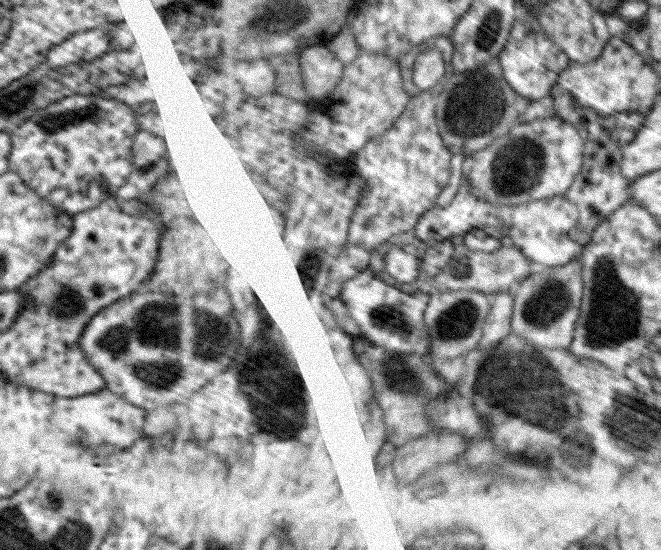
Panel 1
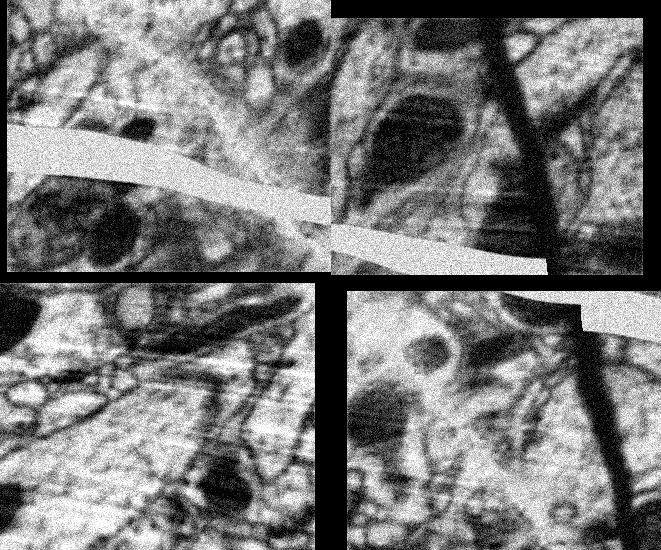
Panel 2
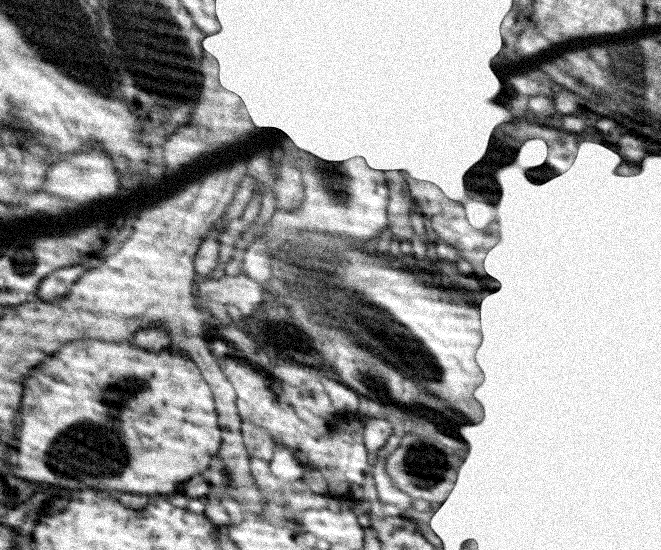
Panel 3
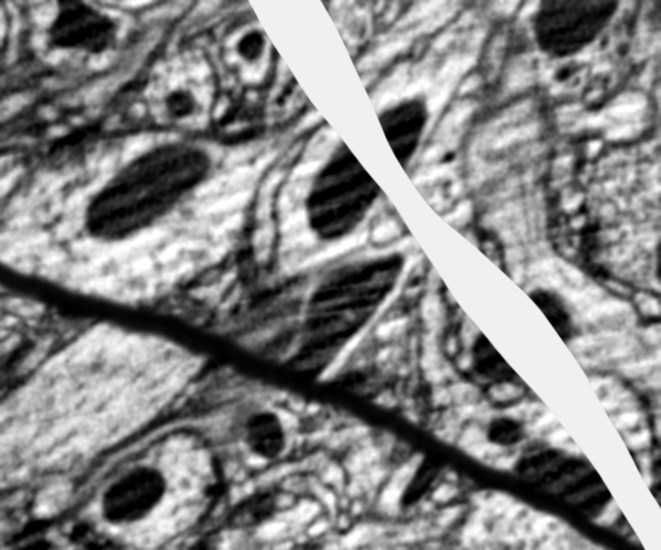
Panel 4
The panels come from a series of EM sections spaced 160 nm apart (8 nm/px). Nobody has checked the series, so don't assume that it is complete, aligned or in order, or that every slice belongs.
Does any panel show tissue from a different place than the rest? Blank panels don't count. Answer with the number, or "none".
1

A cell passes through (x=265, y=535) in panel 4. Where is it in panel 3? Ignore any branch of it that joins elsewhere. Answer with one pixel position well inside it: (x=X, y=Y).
(x=344, y=529)

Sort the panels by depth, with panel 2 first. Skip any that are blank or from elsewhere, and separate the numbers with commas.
2, 4, 3

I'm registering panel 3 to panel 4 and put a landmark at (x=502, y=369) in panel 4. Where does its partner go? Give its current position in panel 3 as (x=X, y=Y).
(x=145, y=323)

